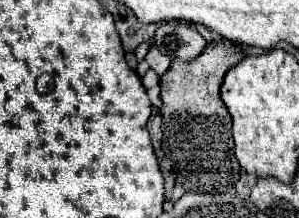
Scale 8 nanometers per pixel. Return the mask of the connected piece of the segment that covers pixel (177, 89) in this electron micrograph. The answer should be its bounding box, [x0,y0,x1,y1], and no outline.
[155,42,243,192]

